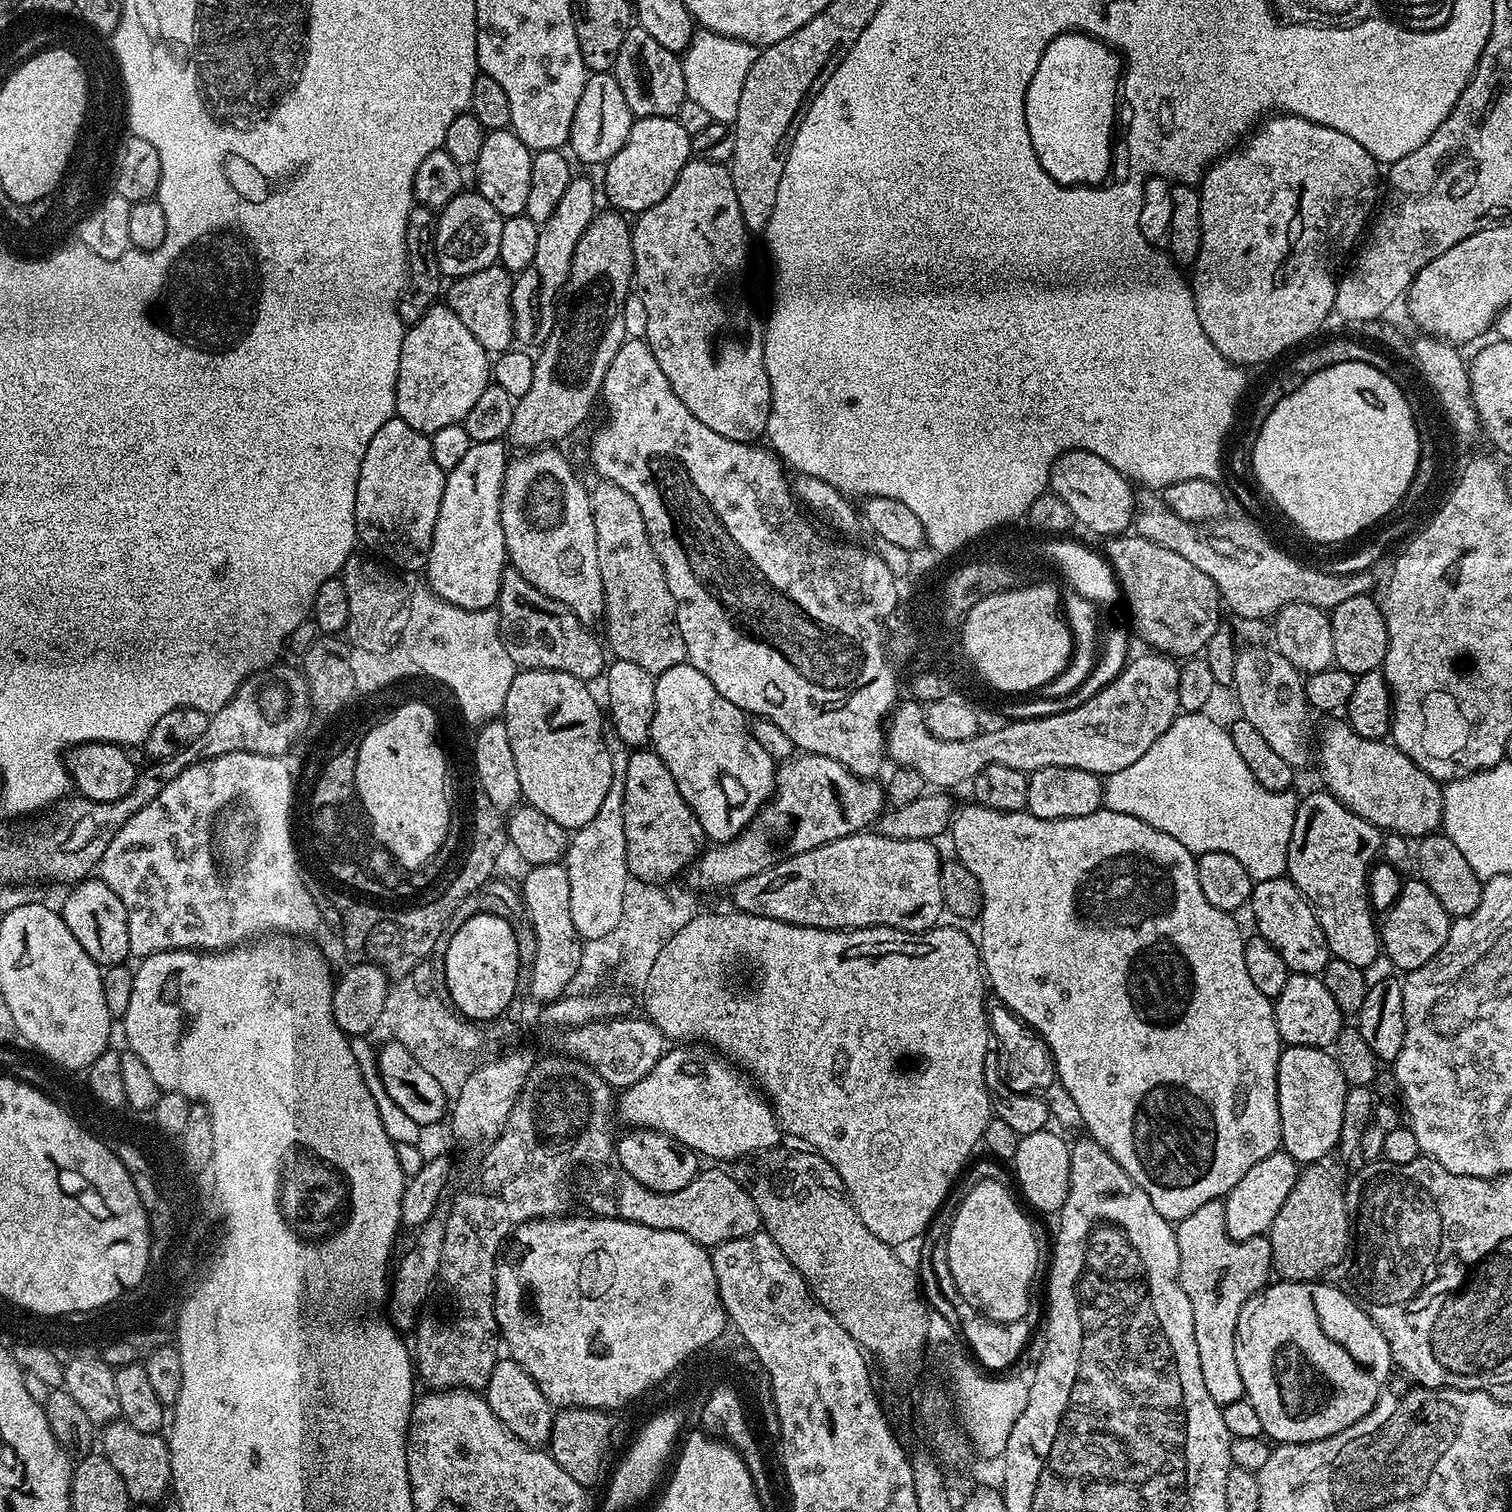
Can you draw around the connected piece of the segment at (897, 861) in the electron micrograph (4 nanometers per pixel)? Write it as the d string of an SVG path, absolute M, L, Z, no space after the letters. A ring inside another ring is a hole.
M876 830L855 832L853 836L831 840L826 846L818 846L814 850L806 850L797 856L789 856L772 868L762 870L750 878L741 880L731 889L732 900L741 912L749 912L755 916L765 916L775 920L784 920L787 924L797 924L803 928L827 928L829 930L851 930L854 928L897 928L903 932L927 932L929 928L937 927L941 923L940 912L945 911L944 899L942 898L942 886L940 885L940 865L942 855L935 848L936 845L929 840L899 840L898 838L884 837Z

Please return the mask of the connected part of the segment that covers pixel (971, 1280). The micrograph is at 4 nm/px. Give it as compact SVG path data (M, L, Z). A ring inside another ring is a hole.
M988 1180L978 1182L963 1193L964 1201L957 1206L952 1225L946 1228L950 1269L958 1290L983 1317L1000 1324L1023 1320L1029 1315L1028 1299L1032 1296L1032 1283L1036 1280L1036 1267L1040 1264L1036 1246L1038 1236L1029 1232L1033 1221L1028 1219L1029 1213L1023 1207L1020 1209L1016 1205L1017 1197L1012 1197L1008 1190L1008 1184Z

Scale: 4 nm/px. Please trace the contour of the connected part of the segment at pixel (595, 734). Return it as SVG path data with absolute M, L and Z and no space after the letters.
M520 670L510 682L502 713L510 750L514 750L514 766L518 766L521 797L569 830L582 828L594 818L611 782L610 758L604 748L606 720L588 688L591 687L585 681L570 674Z

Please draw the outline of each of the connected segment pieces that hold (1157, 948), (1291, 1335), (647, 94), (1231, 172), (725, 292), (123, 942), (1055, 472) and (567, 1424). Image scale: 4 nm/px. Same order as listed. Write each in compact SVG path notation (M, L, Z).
M969 802L969 804L962 805L961 808L959 805L953 811L950 825L951 836L952 844L956 847L955 859L961 860L966 866L966 870L970 870L970 874L974 874L974 878L978 878L980 889L984 895L984 905L978 917L978 925L980 924L978 947L980 962L987 983L990 985L991 991L992 988L996 991L995 999L999 1003L1005 1004L1013 1015L1019 1017L1024 1024L1033 1029L1036 1035L1048 1044L1048 1048L1052 1052L1053 1062L1056 1064L1056 1075L1063 1086L1069 1090L1071 1097L1074 1098L1074 1103L1078 1106L1081 1114L1082 1125L1085 1129L1088 1128L1087 1135L1096 1140L1098 1146L1105 1148L1110 1154L1110 1158L1114 1158L1114 1162L1118 1162L1118 1166L1122 1166L1122 1170L1126 1170L1126 1174L1139 1188L1146 1190L1146 1198L1150 1198L1150 1202L1154 1202L1154 1210L1170 1222L1184 1220L1190 1214L1194 1214L1194 1210L1198 1210L1198 1206L1206 1206L1206 1202L1227 1196L1230 1190L1234 1190L1234 1186L1238 1186L1239 1180L1246 1175L1246 1170L1250 1170L1250 1166L1262 1162L1262 1158L1274 1154L1281 1147L1276 1079L1278 1078L1278 1058L1282 1051L1282 1041L1278 1034L1273 1001L1266 994L1262 994L1262 990L1258 990L1258 986L1254 986L1253 980L1250 979L1250 973L1246 970L1245 933L1240 933L1240 928L1236 925L1237 917L1233 913L1218 910L1218 906L1210 906L1210 902L1206 902L1206 894L1202 894L1202 886L1198 886L1194 853L1186 850L1186 846L1182 846L1182 842L1178 842L1178 838L1170 838L1170 834L1162 834L1162 830L1154 830L1154 826L1150 826L1130 814L1118 814L1111 810L1086 814L1082 818L1043 820L1037 816L1031 816L1026 810L1022 812L999 812L993 808Z
M1280 1280L1272 1282L1263 1290L1256 1292L1242 1306L1242 1314L1238 1314L1238 1326L1234 1338L1234 1358L1238 1358L1238 1374L1242 1374L1244 1395L1254 1406L1258 1419L1262 1421L1262 1433L1269 1441L1281 1444L1309 1444L1315 1440L1325 1440L1358 1422L1378 1402L1380 1393L1385 1391L1388 1375L1394 1372L1392 1351L1378 1326L1364 1311L1330 1282L1313 1282L1310 1280Z
M633 26L626 34L626 38L622 38L614 75L618 86L622 86L626 106L630 106L633 117L636 118L642 116L674 118L678 114L678 106L682 106L682 102L688 99L681 57L666 50L666 46L661 46L656 39L650 38L650 34L646 34L646 30L642 30L639 26Z
M1287 114L1269 115L1259 125L1259 130L1260 133L1252 141L1249 139L1243 146L1221 155L1213 163L1217 164L1205 174L1204 181L1198 184L1202 202L1202 218L1200 219L1202 246L1196 263L1191 269L1192 276L1190 275L1190 287L1198 310L1198 322L1202 322L1202 330L1206 330L1206 338L1210 338L1210 342L1214 342L1218 354L1225 356L1231 364L1241 366L1264 364L1267 360L1282 355L1287 348L1292 348L1295 344L1303 345L1308 342L1303 342L1303 340L1310 339L1323 326L1324 319L1328 315L1330 317L1333 315L1336 306L1338 273L1341 271L1340 263L1343 262L1344 255L1352 247L1354 247L1353 249L1357 247L1356 239L1359 238L1364 223L1366 223L1366 228L1378 204L1378 196L1376 200L1378 161L1369 152L1362 150L1362 146L1358 146L1358 142L1354 142L1354 138L1350 138L1350 134L1342 134L1342 130L1330 130L1330 126L1325 124L1310 122L1306 118Z
M688 160L686 166L682 166L682 174L678 174L678 182L670 186L670 194L662 198L650 210L639 213L635 217L632 229L632 270L634 273L635 291L640 291L640 304L644 307L644 333L643 339L650 346L658 366L662 366L662 374L674 386L674 394L682 398L686 410L702 422L702 426L710 426L722 438L730 438L734 442L750 444L759 441L768 431L768 419L772 409L772 391L770 390L770 378L766 374L766 362L764 361L764 325L766 323L763 315L756 313L750 297L744 293L744 275L748 272L748 239L750 233L744 225L742 210L738 206L738 194L734 194L734 182L732 173L725 165L715 164L709 160Z
M85 878L72 884L67 892L62 915L66 926L70 926L70 934L78 938L78 946L90 954L95 964L125 963L130 956L130 934L126 930L126 906L122 906L122 898L118 898L118 894L114 894L114 890L110 890L110 886L99 878Z
M1081 448L1064 452L1052 464L1048 482L1051 491L1070 506L1072 517L1086 526L1089 533L1097 532L1100 538L1107 538L1129 531L1136 515L1138 496L1135 491L1132 493L1133 485L1128 477L1114 470L1106 458L1098 458L1098 454Z
M560 1408L552 1417L552 1429L546 1445L547 1451L584 1489L592 1487L604 1472L604 1459L612 1448L612 1443L620 1436L620 1424L615 1415L598 1408Z

